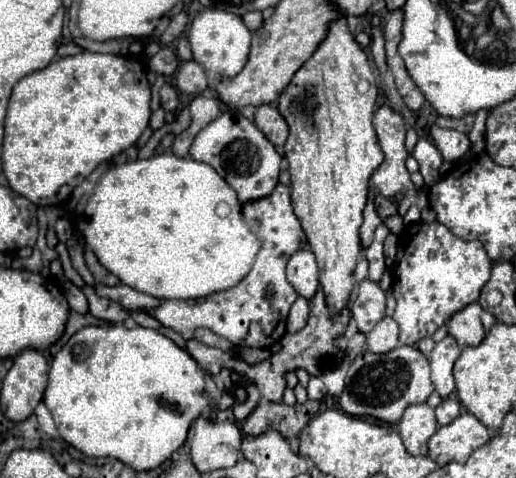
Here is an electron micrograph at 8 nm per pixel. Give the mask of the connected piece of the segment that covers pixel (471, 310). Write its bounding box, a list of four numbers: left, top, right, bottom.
[449,302,496,346]

